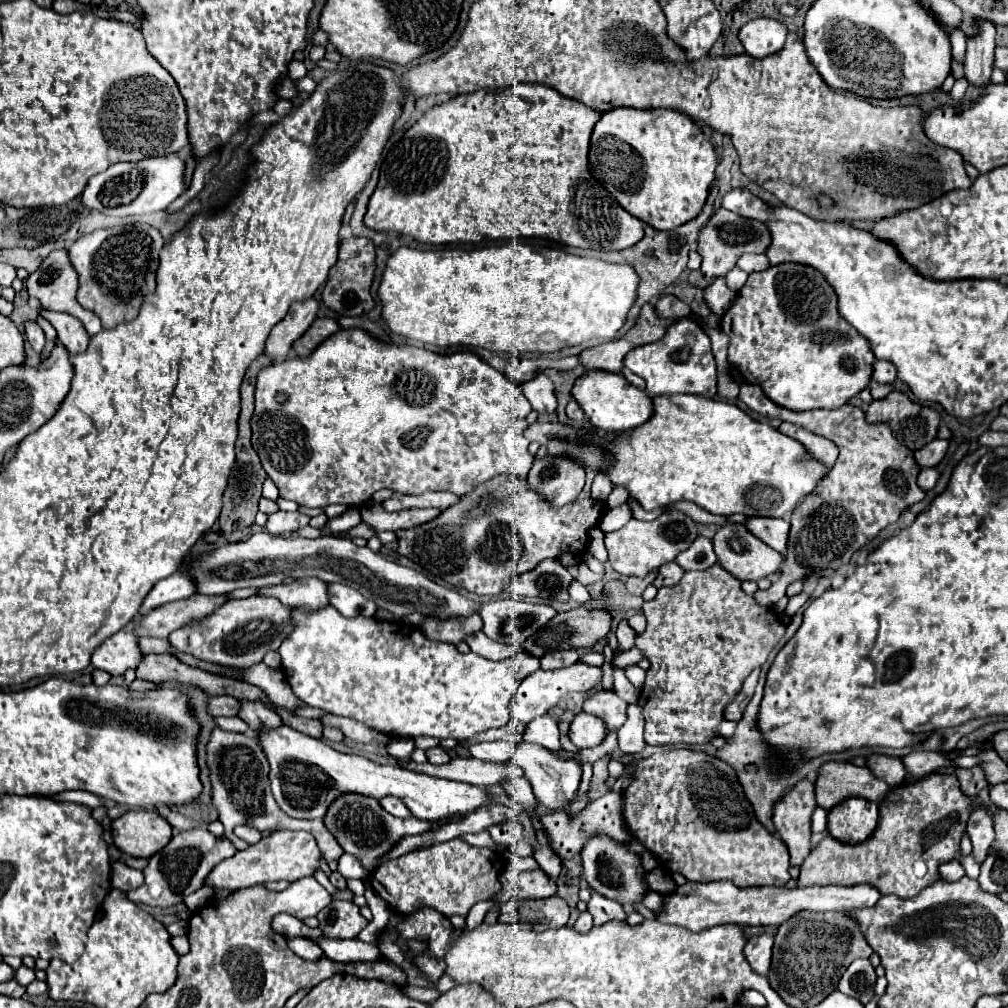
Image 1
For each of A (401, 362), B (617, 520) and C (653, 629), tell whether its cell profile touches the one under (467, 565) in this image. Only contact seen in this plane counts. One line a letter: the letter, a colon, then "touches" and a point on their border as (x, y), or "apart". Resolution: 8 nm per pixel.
A: touches (492, 477)
B: touches (601, 517)
C: apart

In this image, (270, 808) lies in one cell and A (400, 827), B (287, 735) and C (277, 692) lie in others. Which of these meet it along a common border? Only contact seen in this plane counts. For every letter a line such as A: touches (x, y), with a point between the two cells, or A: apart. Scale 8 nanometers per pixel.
A: touches (333, 836)
B: touches (271, 789)
C: apart

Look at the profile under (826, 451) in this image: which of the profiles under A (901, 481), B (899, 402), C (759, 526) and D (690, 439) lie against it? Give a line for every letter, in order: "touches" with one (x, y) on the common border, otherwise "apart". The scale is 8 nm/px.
A: touches (818, 435)
B: apart
C: apart
D: touches (804, 447)

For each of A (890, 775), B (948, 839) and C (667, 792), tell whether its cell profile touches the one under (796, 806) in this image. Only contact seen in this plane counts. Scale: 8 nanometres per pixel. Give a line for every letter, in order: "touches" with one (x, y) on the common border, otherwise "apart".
A: apart
B: touches (807, 855)
C: touches (786, 846)

